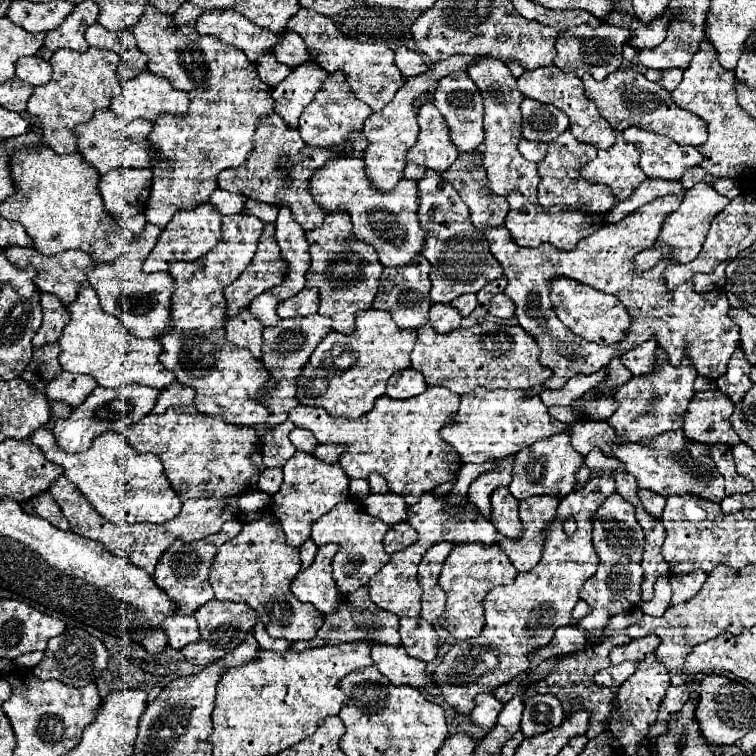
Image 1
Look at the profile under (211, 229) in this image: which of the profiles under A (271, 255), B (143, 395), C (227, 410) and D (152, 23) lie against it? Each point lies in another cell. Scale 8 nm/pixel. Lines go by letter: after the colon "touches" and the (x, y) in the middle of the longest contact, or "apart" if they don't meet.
A: apart
B: apart
C: touches (204, 253)
D: touches (185, 210)

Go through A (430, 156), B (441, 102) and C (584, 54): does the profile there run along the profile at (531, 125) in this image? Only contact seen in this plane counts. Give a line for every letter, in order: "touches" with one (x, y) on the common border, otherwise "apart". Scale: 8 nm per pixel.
A: apart
B: apart
C: apart

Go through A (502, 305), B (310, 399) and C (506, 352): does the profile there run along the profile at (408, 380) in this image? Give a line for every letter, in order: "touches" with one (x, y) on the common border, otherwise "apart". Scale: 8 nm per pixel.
A: apart
B: touches (391, 376)
C: touches (421, 373)

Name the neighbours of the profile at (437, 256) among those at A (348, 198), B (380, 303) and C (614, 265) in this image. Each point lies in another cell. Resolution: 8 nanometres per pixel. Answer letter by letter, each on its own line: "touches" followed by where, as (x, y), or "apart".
A: touches (418, 217)
B: touches (428, 276)
C: touches (492, 253)

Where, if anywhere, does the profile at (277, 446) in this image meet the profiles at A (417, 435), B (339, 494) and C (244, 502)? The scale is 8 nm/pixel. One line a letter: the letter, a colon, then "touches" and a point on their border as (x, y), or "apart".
A: touches (293, 422)
B: touches (289, 458)
C: apart

